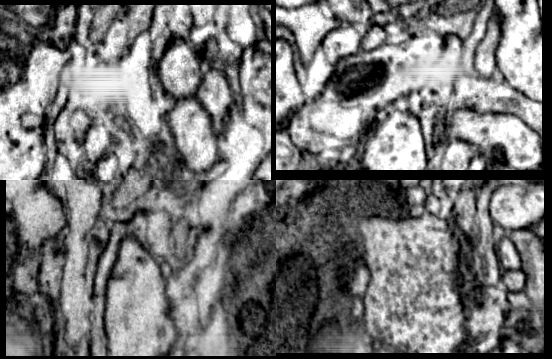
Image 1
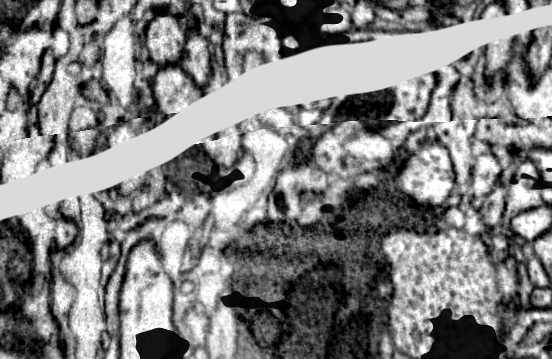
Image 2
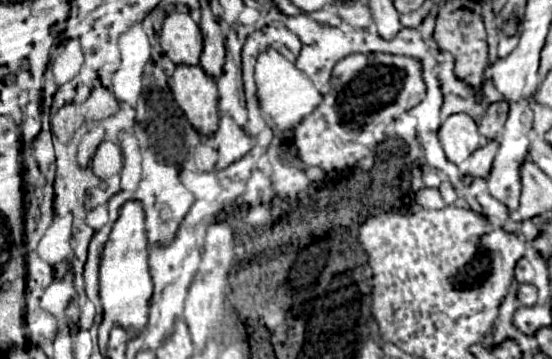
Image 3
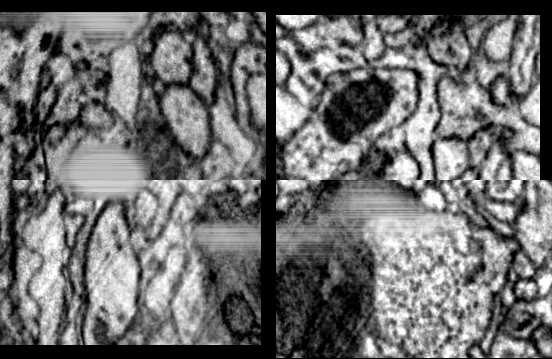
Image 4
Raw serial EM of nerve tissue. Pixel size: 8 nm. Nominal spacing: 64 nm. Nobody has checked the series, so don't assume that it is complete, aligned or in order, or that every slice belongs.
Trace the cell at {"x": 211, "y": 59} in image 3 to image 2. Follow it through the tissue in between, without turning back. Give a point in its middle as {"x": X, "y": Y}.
{"x": 197, "y": 60}

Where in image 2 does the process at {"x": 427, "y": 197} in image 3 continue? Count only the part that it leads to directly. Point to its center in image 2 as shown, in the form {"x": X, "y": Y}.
{"x": 455, "y": 218}

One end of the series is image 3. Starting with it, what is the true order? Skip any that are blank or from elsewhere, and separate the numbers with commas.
3, 4, 2, 1

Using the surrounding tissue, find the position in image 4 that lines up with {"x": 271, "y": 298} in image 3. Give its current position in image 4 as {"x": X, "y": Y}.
{"x": 255, "y": 283}

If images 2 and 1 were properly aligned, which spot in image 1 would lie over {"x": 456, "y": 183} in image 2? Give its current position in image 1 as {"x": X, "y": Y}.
{"x": 426, "y": 160}

